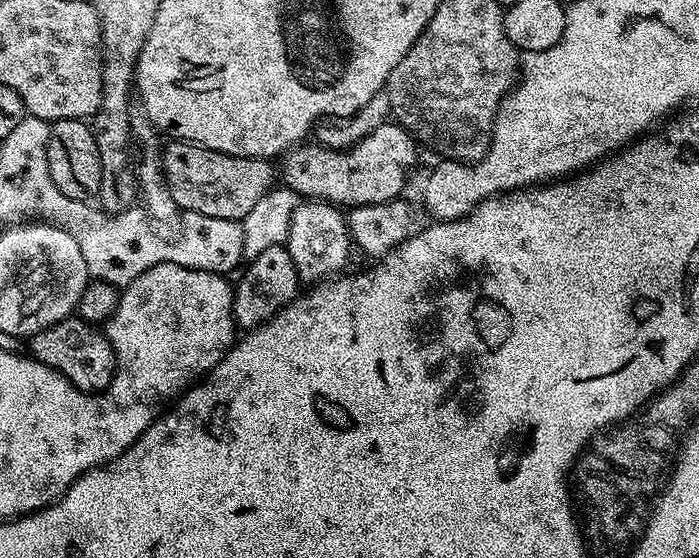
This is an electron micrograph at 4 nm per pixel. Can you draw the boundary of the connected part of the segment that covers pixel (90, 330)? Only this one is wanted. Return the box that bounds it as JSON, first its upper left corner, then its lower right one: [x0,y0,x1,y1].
[27,318,116,392]

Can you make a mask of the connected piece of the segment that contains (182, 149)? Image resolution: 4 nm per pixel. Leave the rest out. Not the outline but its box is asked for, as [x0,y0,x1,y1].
[160,140,278,222]

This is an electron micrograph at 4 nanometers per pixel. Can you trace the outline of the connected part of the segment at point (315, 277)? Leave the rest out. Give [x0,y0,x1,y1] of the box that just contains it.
[286,199,354,286]

